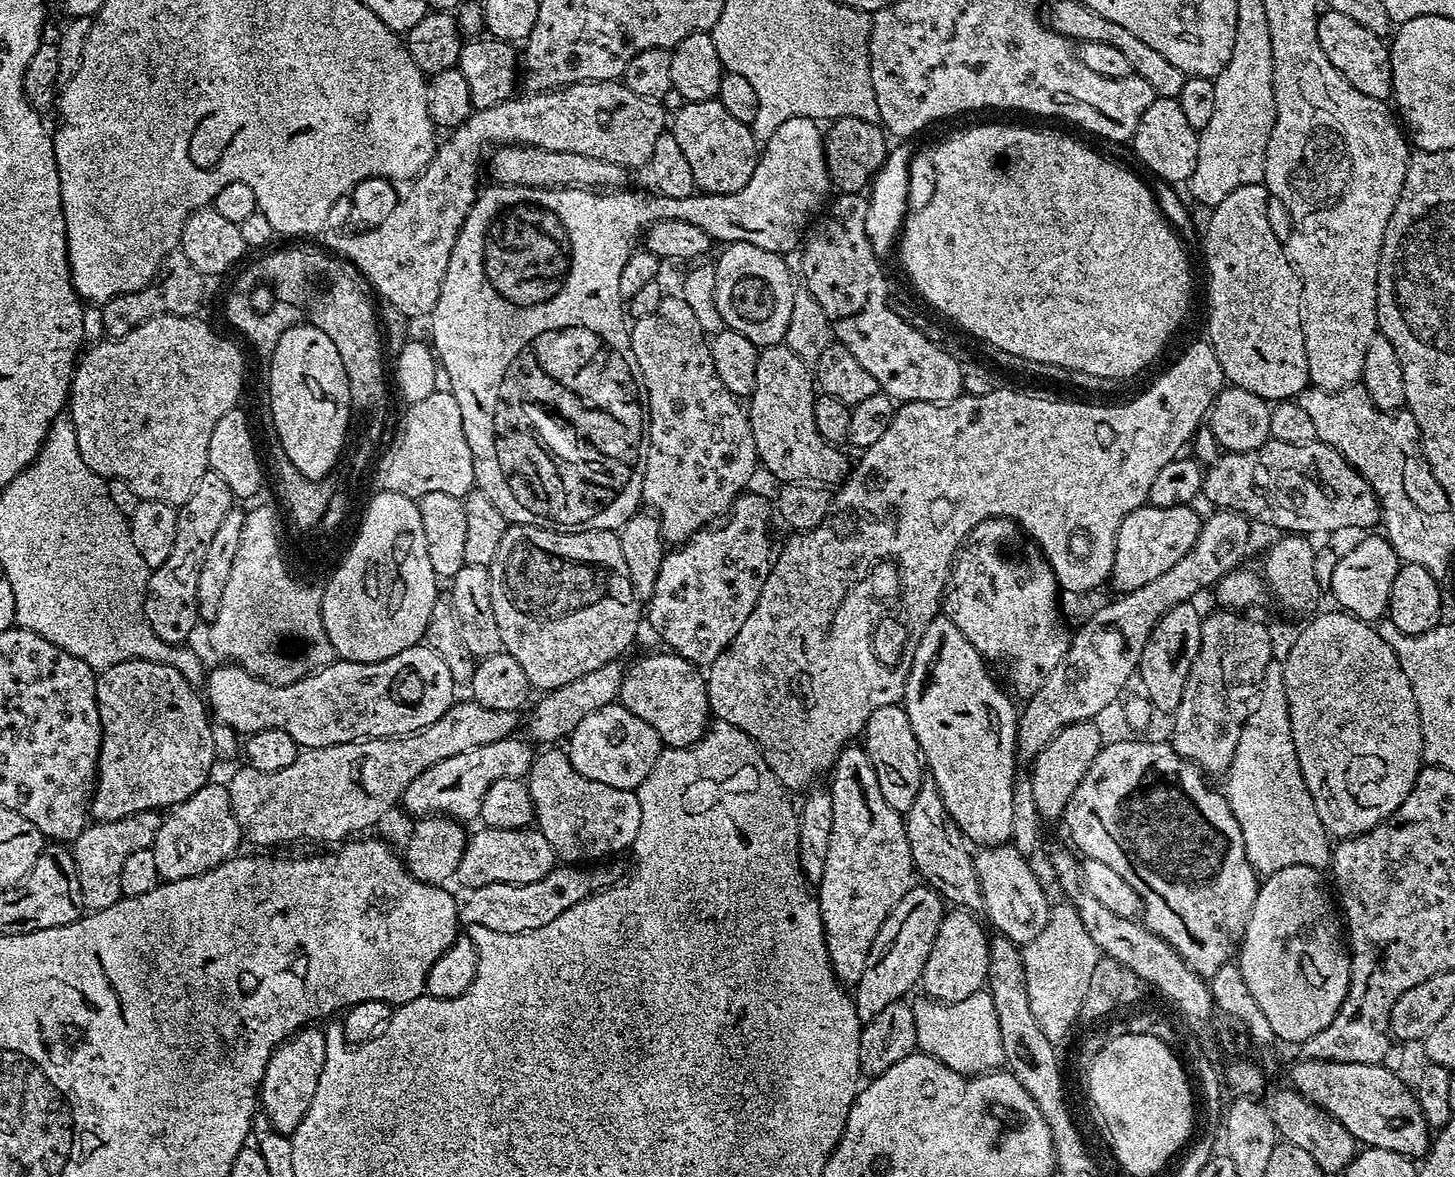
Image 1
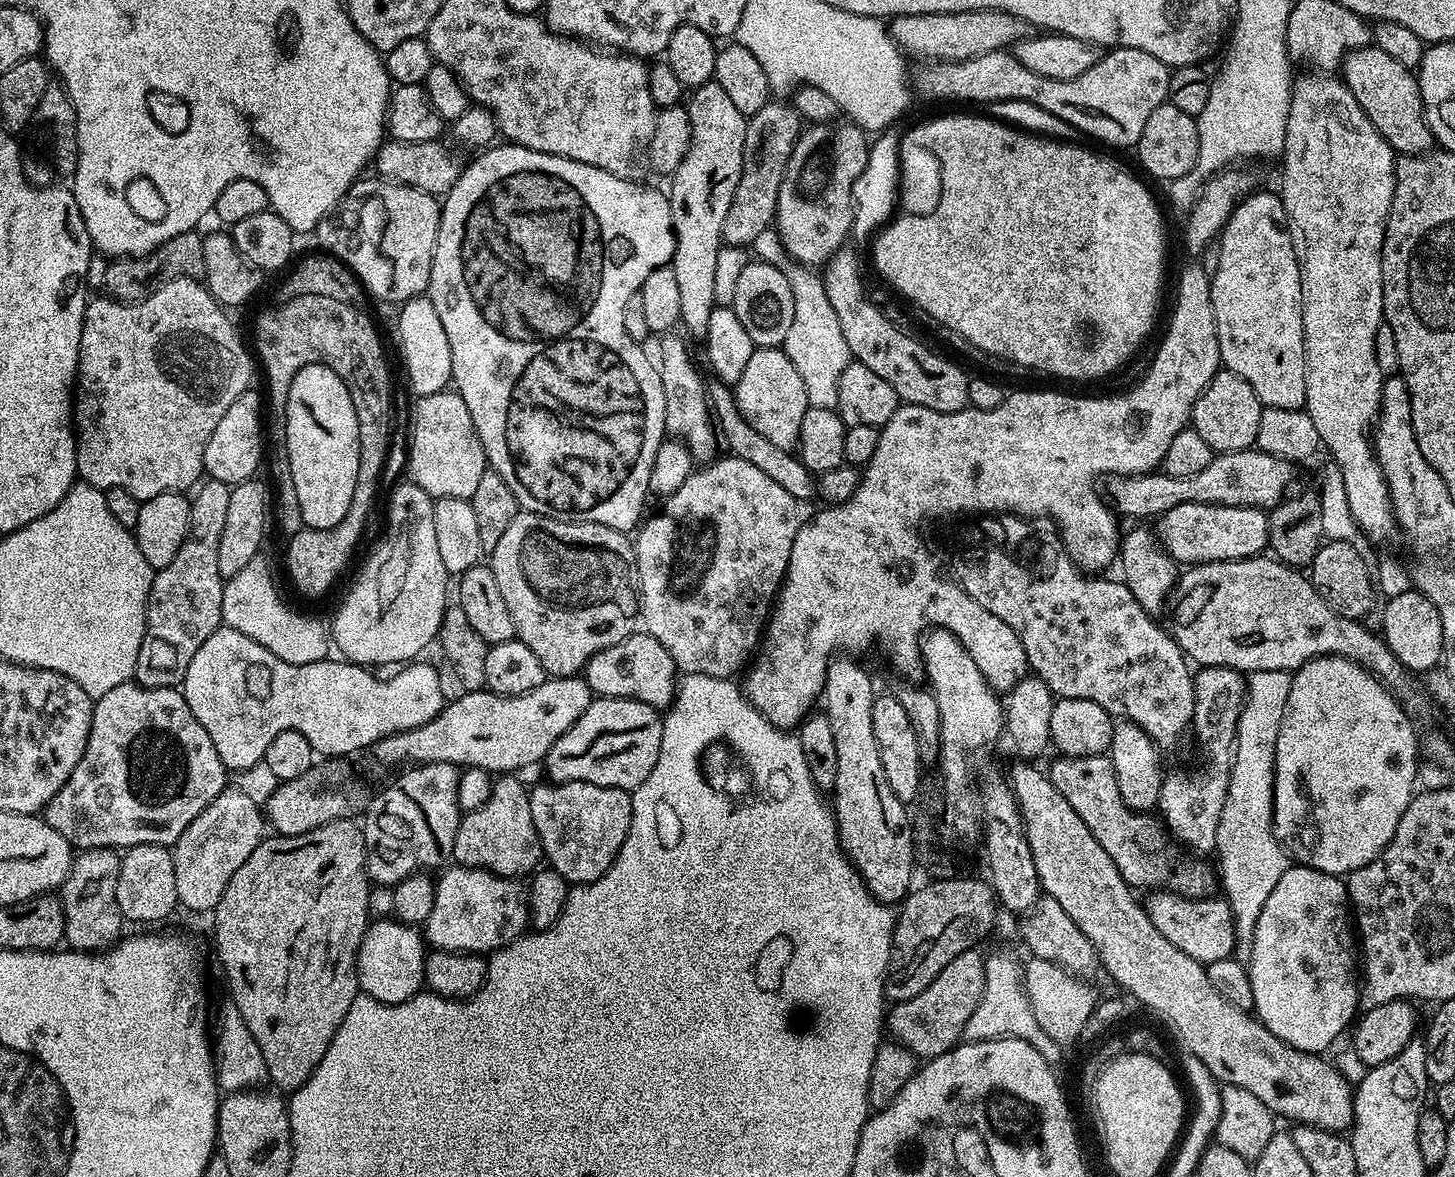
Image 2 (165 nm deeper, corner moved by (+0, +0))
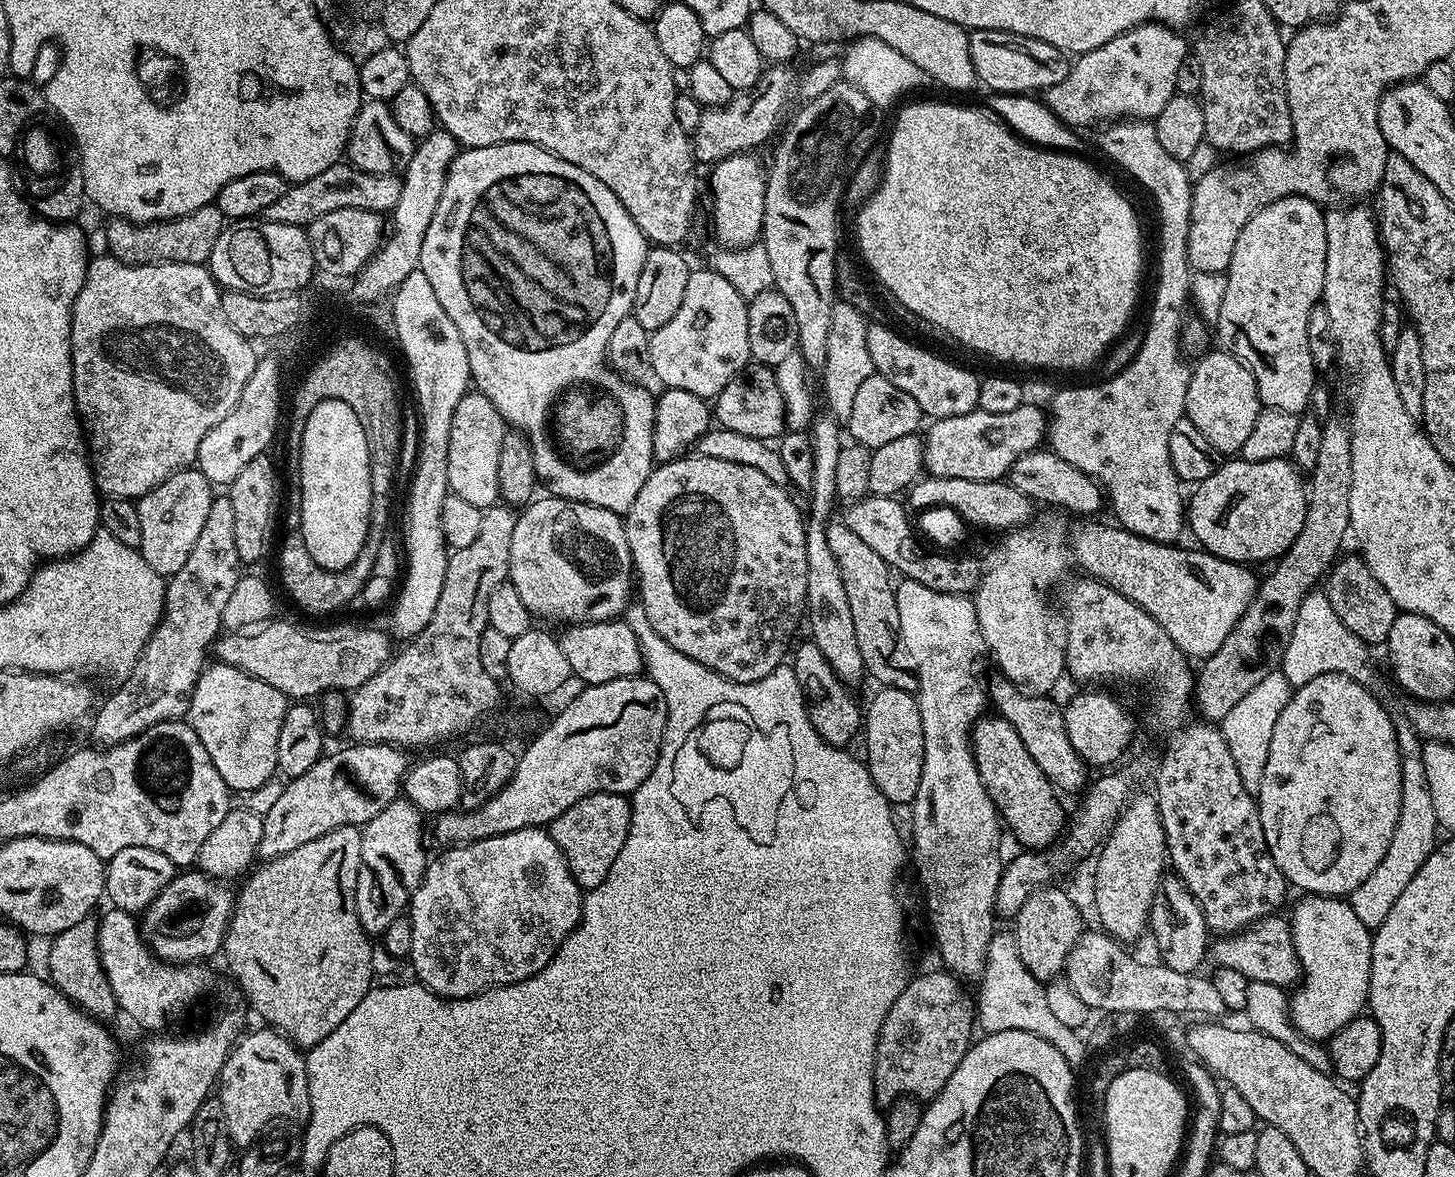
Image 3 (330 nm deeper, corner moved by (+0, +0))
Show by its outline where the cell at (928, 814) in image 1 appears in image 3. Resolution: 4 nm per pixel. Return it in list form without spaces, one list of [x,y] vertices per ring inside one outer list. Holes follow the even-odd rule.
[[[834,520],[827,526],[827,542],[838,561],[850,614],[853,615],[854,634],[861,651],[865,673],[887,688],[915,693],[919,689],[913,656],[901,640],[898,606],[891,569],[884,559],[843,521]]]

